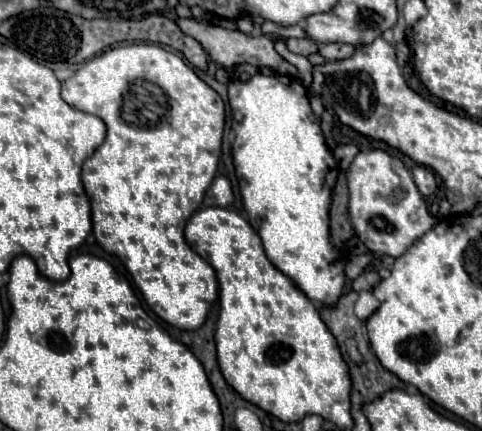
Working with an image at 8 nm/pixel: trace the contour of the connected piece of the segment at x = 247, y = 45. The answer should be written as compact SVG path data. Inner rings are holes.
M180 18L178 20L178 28L184 34L192 36L194 40L198 40L204 46L204 50L210 54L210 58L216 64L224 66L224 68L232 68L232 66L238 66L238 64L252 64L252 66L258 66L258 68L268 66L268 68L278 70L280 64L284 62L282 56L274 50L274 40L264 36L264 34L258 34L258 36L244 34L240 30L228 30L228 28L222 28L222 26L204 24L204 22L198 22L194 18Z

